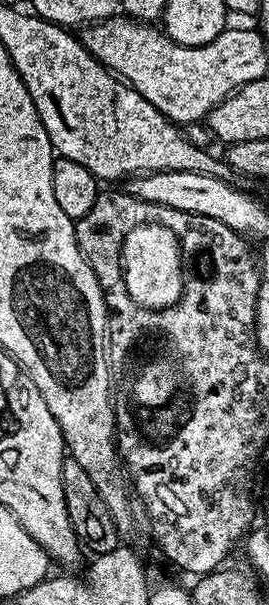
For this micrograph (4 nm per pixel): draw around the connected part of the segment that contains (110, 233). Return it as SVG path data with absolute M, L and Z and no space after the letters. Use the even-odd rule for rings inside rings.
M105 190L98 191L91 209L81 218L76 219L76 242L83 251L85 259L92 266L96 278L118 278L122 271L122 262L117 256L117 234L127 235L131 228L129 222L153 221L158 218L161 225L165 225L165 205L151 204L150 201L139 200L129 191Z

